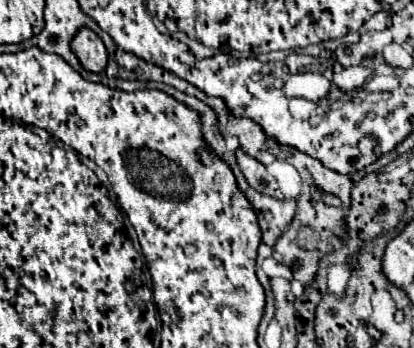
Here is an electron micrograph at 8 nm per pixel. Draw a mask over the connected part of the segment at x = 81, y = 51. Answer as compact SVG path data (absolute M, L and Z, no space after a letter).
M80 28L70 42L70 48L86 70L102 72L106 68L108 54L106 54L106 48L104 48L100 36L94 30Z

